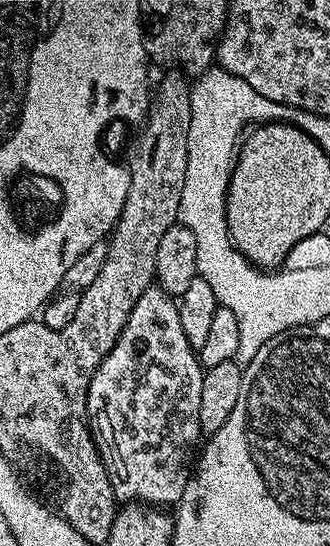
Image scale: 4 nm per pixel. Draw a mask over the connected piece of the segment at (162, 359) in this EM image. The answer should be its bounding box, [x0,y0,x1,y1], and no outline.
[87,285,203,509]

